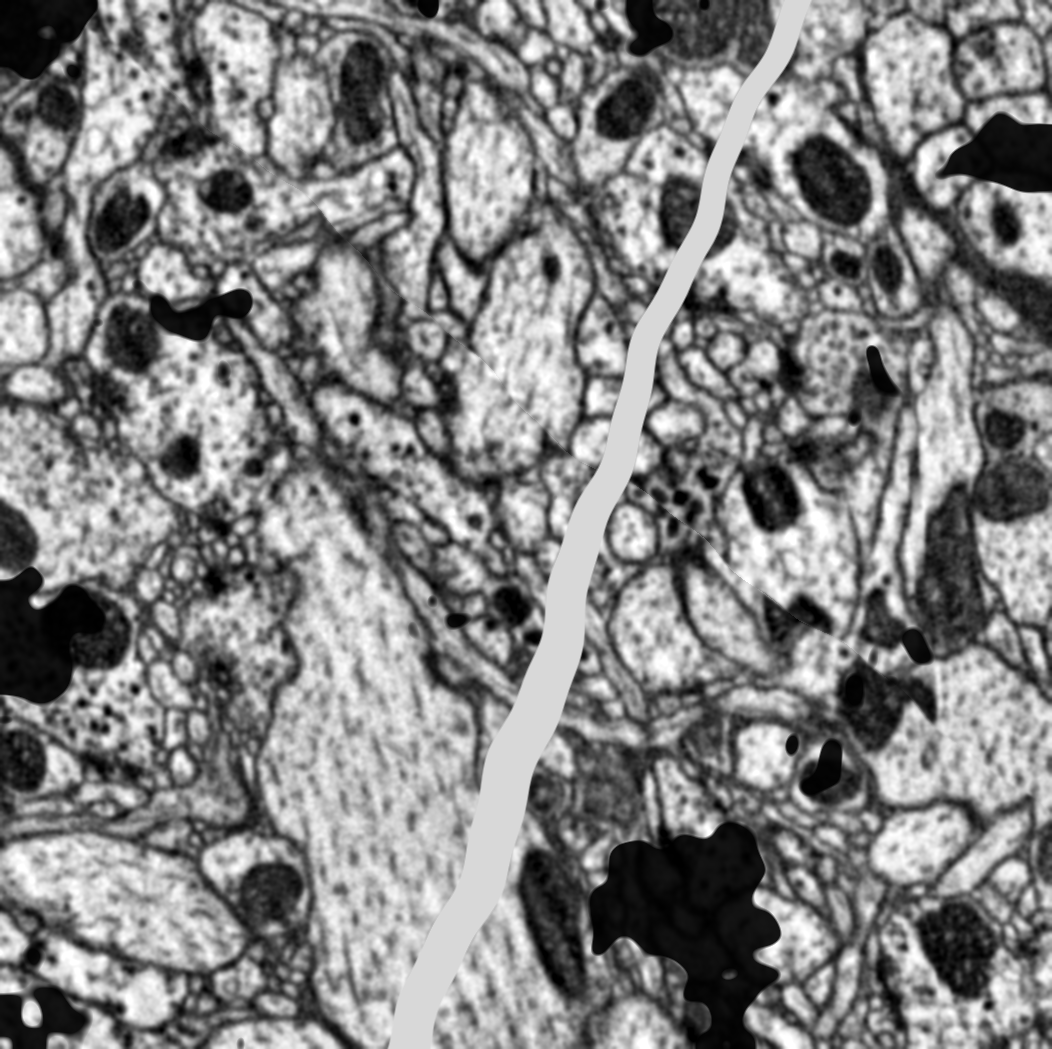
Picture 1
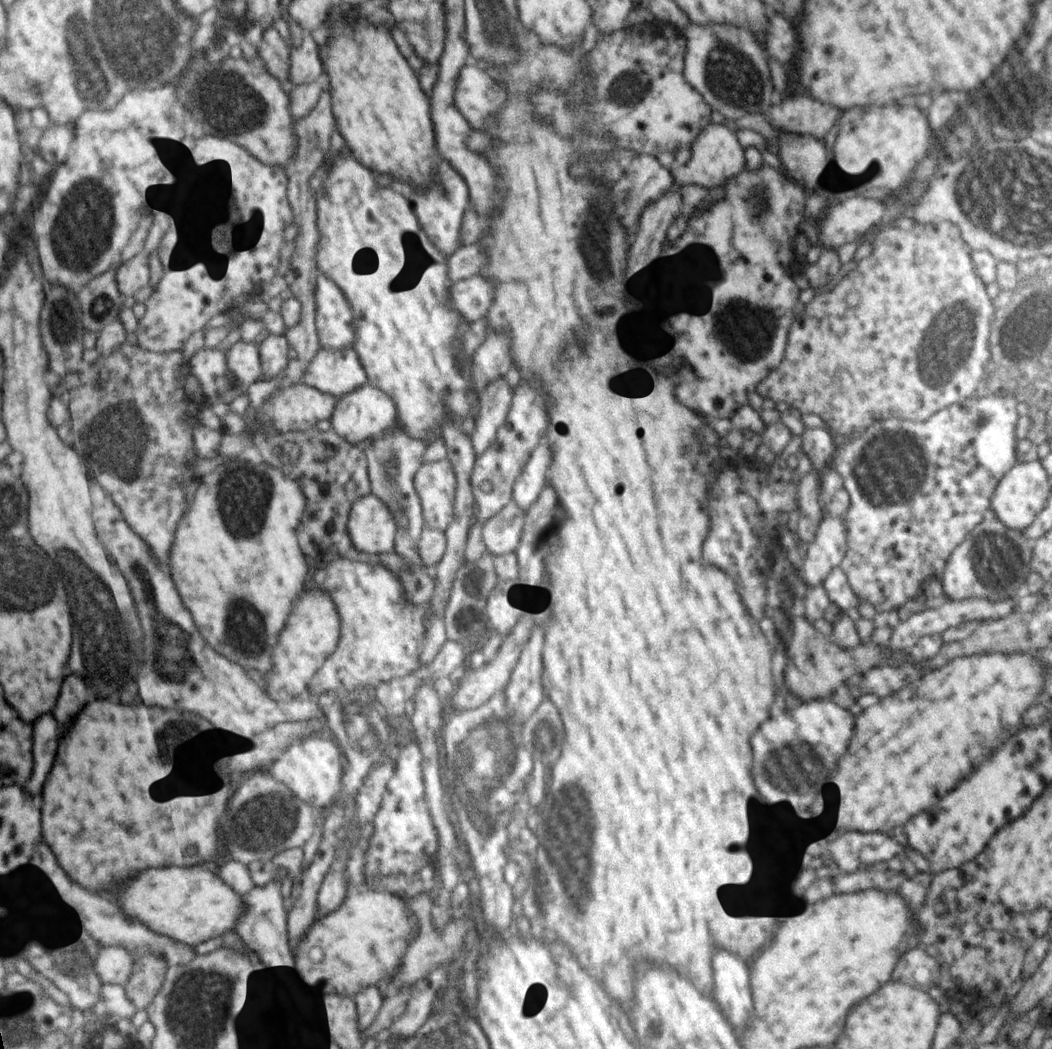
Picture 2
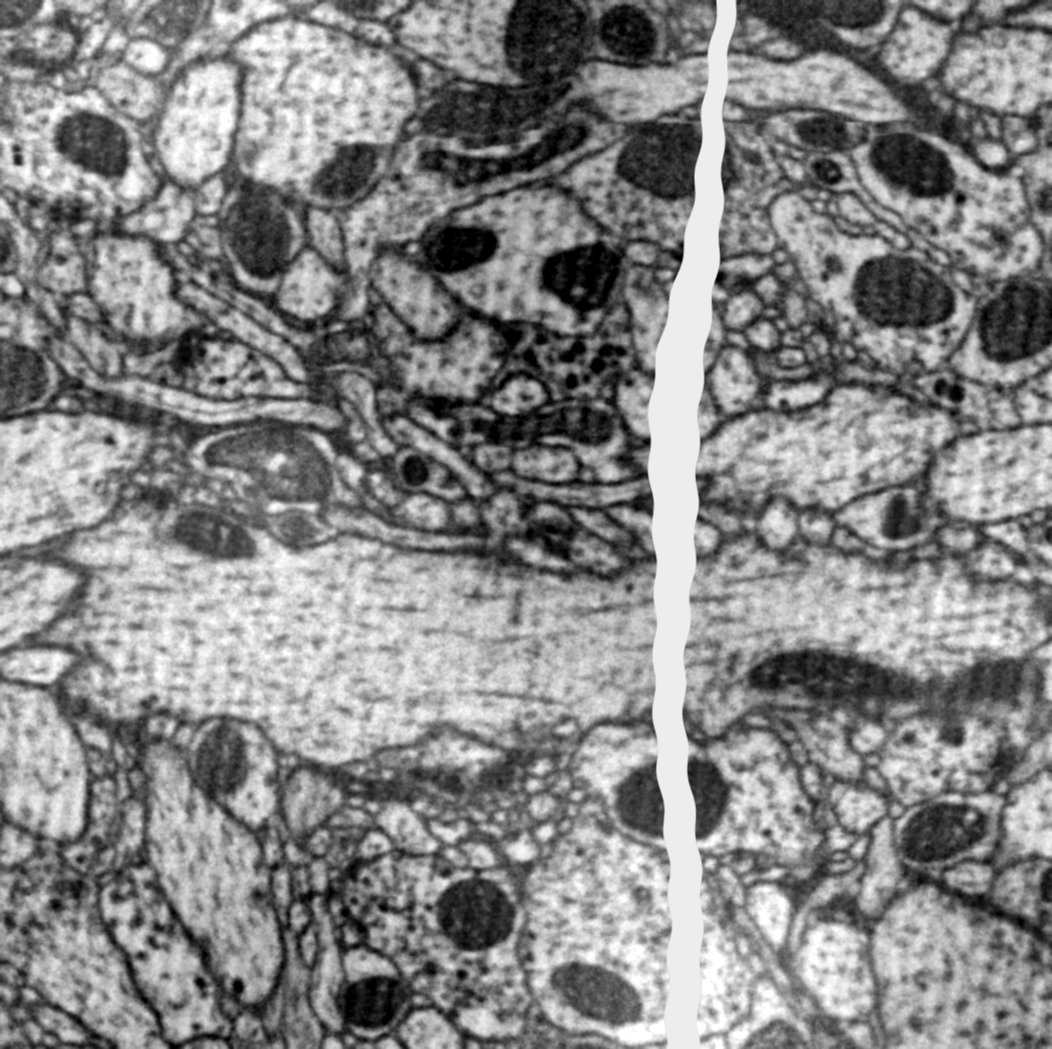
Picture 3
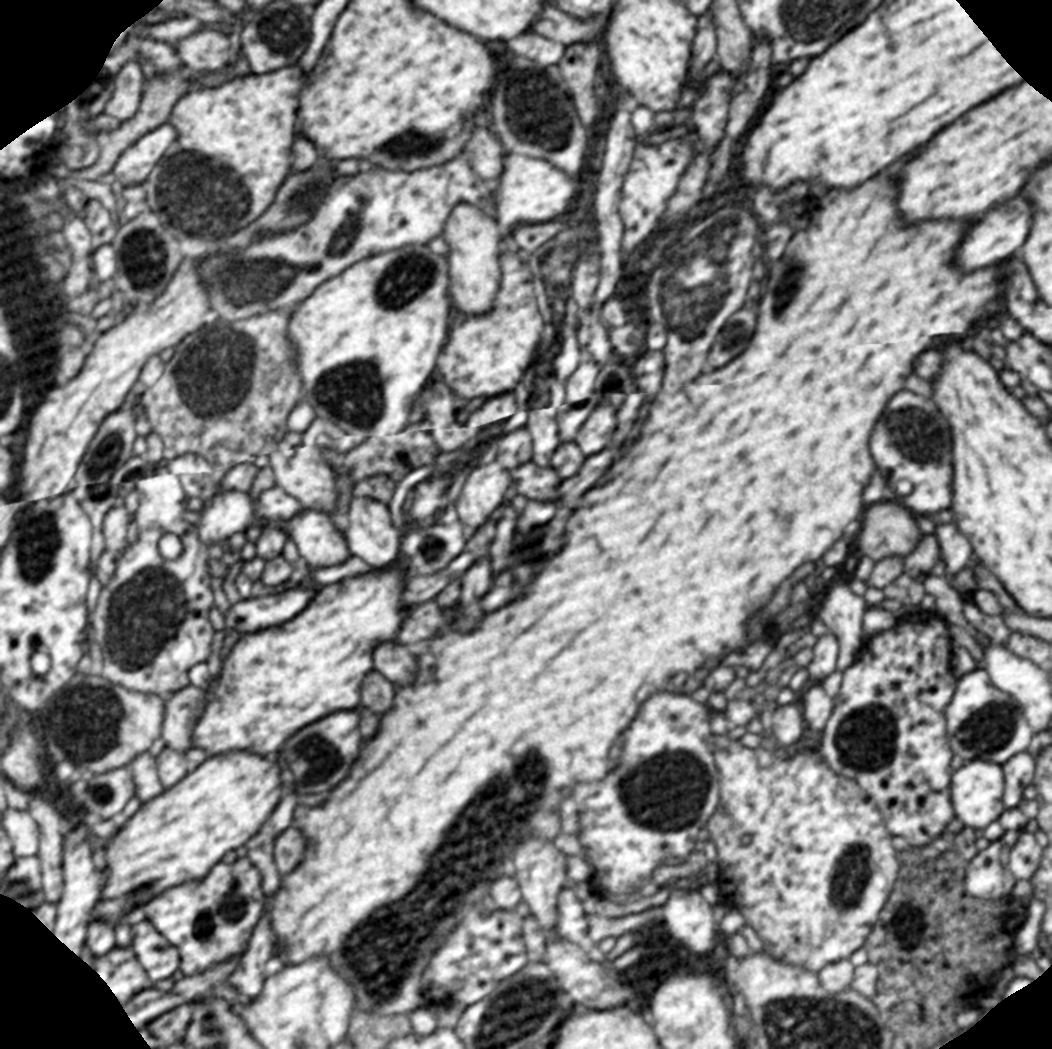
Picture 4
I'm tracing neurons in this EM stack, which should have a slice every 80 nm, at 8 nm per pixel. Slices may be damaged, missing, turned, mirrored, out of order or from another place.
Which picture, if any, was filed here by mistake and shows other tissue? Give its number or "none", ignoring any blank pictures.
none

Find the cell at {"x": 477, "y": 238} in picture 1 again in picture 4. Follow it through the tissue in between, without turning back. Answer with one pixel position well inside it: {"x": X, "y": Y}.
{"x": 182, "y": 835}

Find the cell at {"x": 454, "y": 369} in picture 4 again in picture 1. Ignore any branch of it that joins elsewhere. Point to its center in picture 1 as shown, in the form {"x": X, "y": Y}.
{"x": 649, "y": 630}

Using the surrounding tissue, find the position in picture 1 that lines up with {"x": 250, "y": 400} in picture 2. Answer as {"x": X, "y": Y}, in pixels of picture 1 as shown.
{"x": 734, "y": 397}

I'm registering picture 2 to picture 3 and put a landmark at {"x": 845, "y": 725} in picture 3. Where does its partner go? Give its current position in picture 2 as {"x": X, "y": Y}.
{"x": 642, "y": 195}

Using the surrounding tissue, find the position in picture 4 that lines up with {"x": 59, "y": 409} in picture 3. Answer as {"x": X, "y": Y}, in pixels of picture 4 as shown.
{"x": 810, "y": 70}

